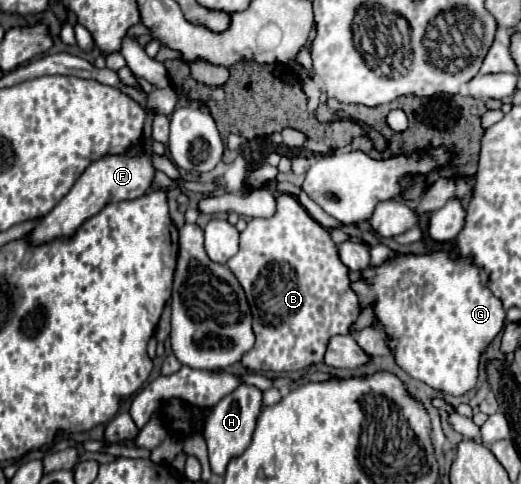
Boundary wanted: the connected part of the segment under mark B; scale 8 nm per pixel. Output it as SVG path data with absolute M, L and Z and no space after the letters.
M280 194L276 198L276 212L270 218L252 218L246 226L244 232L240 232L240 250L234 258L228 260L228 268L234 272L234 276L238 278L238 282L242 284L246 296L248 296L248 304L252 304L252 316L254 316L254 332L256 332L256 344L252 348L252 352L244 354L242 366L250 372L276 372L276 374L284 374L284 372L296 372L296 370L304 370L306 366L314 364L314 362L322 362L324 352L326 352L326 344L332 336L336 334L348 334L350 324L358 318L360 310L356 304L356 296L350 290L350 280L348 280L348 268L340 262L338 252L336 252L336 244L330 240L330 234L300 206L300 202L290 196L290 194Z

